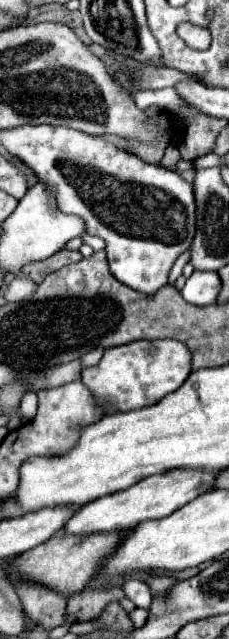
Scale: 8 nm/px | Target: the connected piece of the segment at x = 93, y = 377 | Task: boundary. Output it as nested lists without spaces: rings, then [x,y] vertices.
[[[137,340],[129,342],[123,346],[115,346],[105,350],[101,362],[97,366],[85,368],[83,370],[83,384],[95,394],[101,406],[105,406],[109,412],[127,412],[127,410],[137,410],[145,406],[157,404],[163,396],[175,392],[189,376],[191,372],[191,352],[175,340]]]

